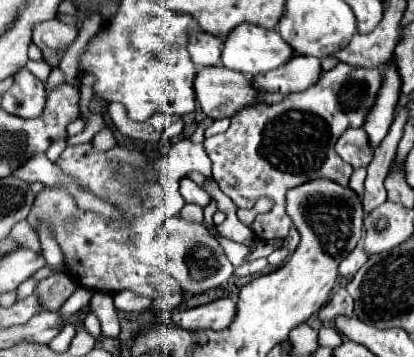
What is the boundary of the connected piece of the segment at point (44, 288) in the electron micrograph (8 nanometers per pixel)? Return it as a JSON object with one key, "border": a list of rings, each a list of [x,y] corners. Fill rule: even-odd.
{"border":[[[56,272],[38,282],[36,294],[40,296],[42,306],[46,310],[58,310],[76,288],[78,288],[78,284],[68,274]]]}

